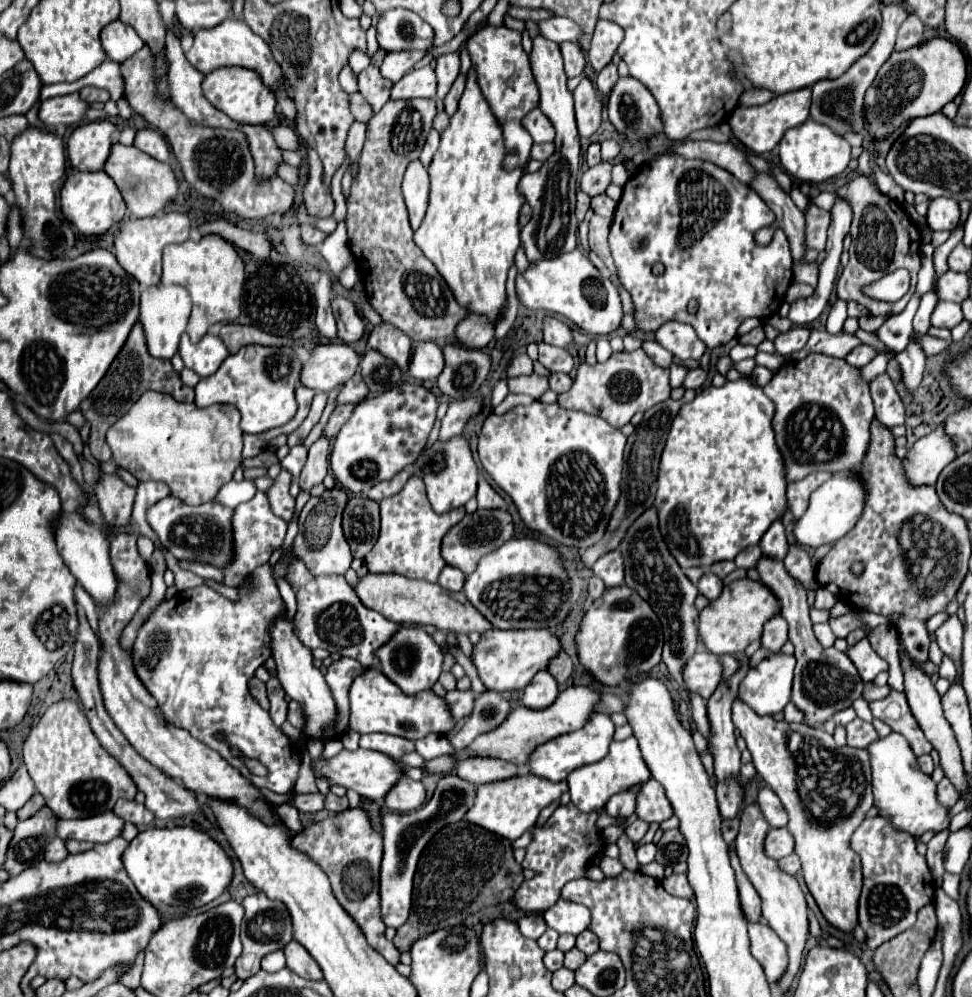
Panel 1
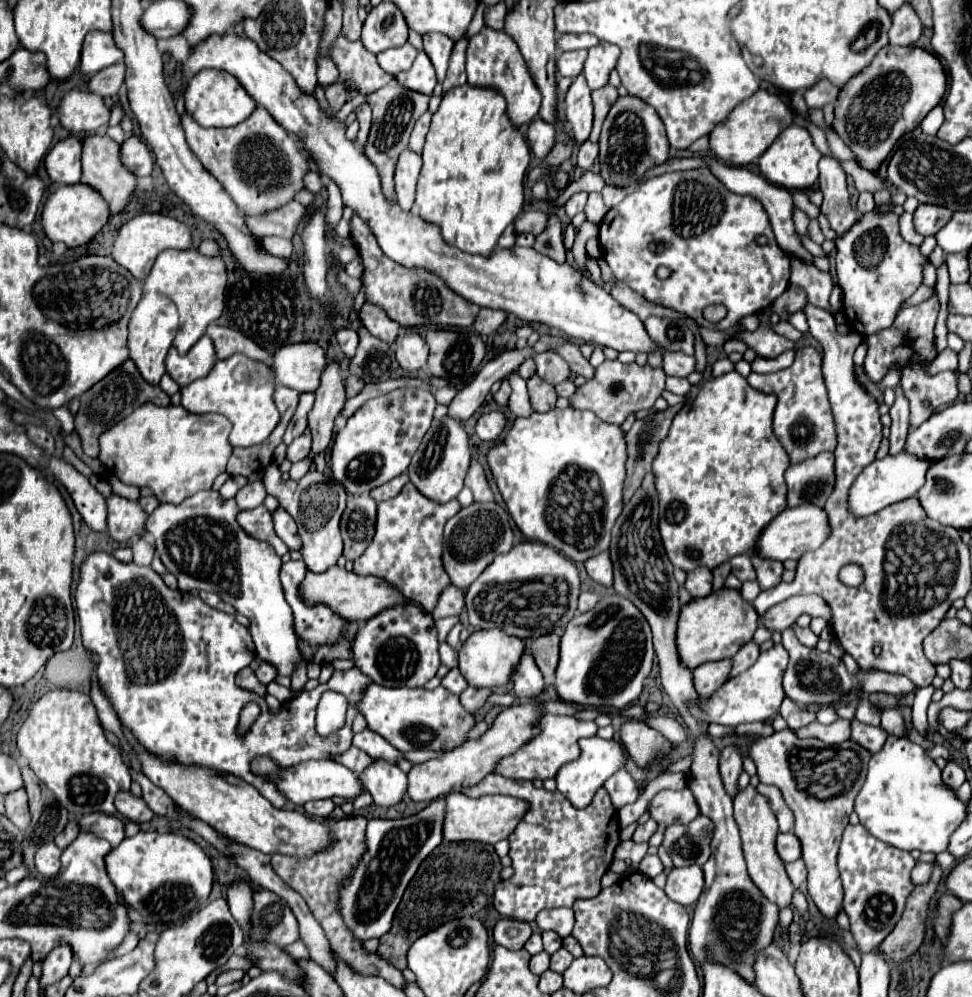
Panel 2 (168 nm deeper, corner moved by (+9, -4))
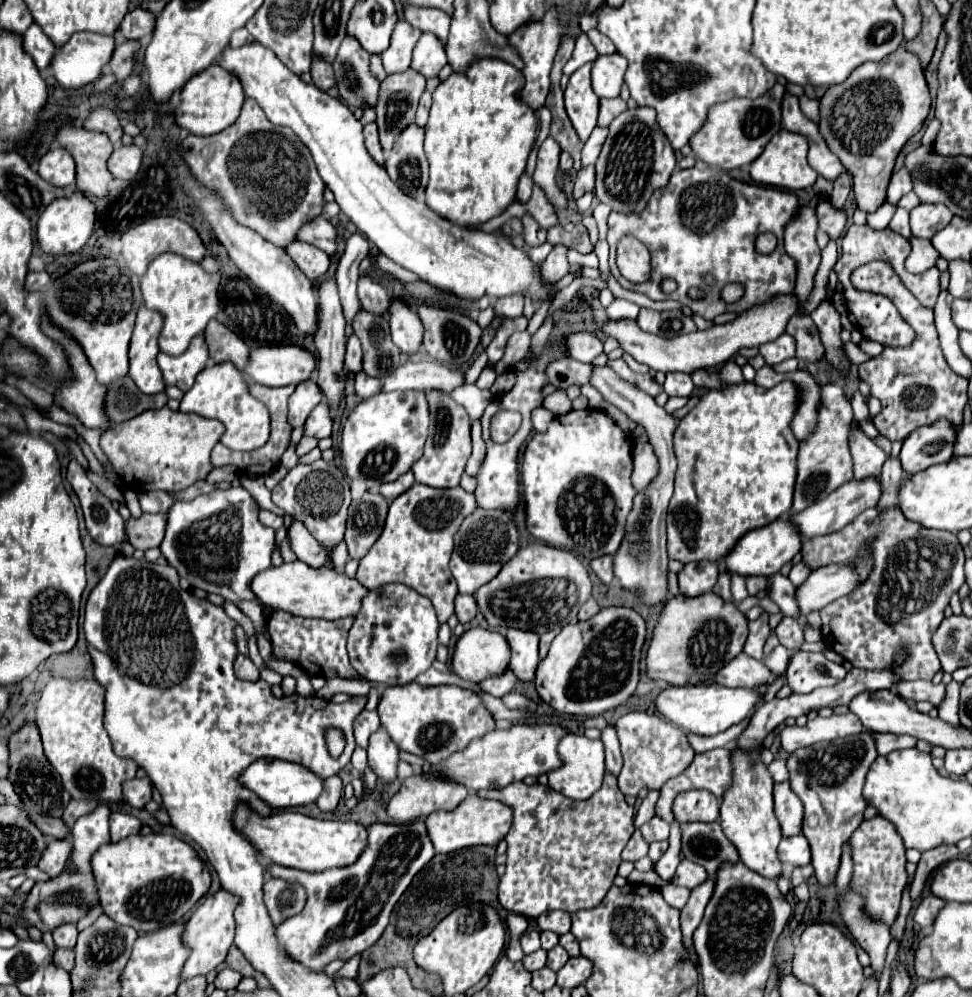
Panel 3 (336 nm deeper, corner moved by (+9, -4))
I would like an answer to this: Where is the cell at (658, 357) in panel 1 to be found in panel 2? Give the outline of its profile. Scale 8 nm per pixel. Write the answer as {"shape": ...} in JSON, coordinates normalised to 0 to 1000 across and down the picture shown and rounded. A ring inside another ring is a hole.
{"shape":[[[691,354],[683,360],[683,372],[685,376],[695,378],[708,378],[712,372],[716,372],[716,358],[704,356],[704,354]]]}

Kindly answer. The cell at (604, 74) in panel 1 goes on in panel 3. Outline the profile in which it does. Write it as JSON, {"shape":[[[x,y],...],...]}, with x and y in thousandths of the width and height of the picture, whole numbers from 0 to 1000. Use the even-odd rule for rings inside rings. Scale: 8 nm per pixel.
{"shape":[[[638,97],[632,99],[617,99],[617,115],[615,115],[615,127],[626,127],[632,117],[636,117],[640,111],[644,111],[644,101]]]}

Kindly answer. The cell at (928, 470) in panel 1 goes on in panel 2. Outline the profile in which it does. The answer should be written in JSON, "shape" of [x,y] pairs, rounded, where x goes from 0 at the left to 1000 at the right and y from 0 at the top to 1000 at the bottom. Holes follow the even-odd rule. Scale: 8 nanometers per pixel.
{"shape":[[[932,452],[924,454],[924,456],[914,456],[905,462],[897,462],[877,484],[874,492],[872,492],[872,513],[879,519],[889,519],[889,517],[897,517],[918,505],[930,503],[934,498],[940,498],[944,494],[944,490],[951,484],[951,476],[957,468],[957,462],[947,462],[940,460],[940,456],[932,456]]]}

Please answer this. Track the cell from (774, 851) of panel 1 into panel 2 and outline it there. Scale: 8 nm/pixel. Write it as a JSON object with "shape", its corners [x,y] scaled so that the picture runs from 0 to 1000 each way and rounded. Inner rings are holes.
{"shape":[[[800,836],[798,852],[800,852],[800,858],[802,858],[809,866],[819,864],[819,862],[825,860],[823,842],[821,842],[817,836]]]}

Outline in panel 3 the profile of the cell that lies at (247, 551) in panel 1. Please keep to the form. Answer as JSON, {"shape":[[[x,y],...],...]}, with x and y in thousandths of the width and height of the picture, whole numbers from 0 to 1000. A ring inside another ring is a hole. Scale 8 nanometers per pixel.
{"shape":[[[267,511],[267,525],[270,527],[276,527],[276,529],[280,529],[280,531],[288,531],[290,529],[290,519],[288,517],[284,517],[284,515],[280,515],[280,513],[274,513],[274,511]]]}

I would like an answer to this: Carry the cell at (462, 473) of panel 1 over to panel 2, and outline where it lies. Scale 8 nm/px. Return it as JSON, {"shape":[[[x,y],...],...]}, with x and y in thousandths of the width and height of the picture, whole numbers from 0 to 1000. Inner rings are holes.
{"shape":[[[457,416],[455,420],[444,422],[444,428],[436,436],[428,456],[424,458],[420,476],[434,496],[438,496],[440,501],[449,501],[451,505],[459,505],[475,492],[481,466],[484,466],[484,448],[477,426],[473,420]]]}

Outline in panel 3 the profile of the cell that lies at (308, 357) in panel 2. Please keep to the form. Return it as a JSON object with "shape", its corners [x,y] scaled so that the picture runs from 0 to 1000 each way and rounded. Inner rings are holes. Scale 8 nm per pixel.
{"shape":[[[307,346],[265,348],[257,354],[253,374],[259,382],[274,388],[307,386],[325,370],[325,358]]]}

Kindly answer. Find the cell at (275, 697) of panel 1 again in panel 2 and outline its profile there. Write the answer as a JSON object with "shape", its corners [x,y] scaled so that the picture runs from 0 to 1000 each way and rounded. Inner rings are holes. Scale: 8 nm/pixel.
{"shape":[[[267,663],[267,669],[263,671],[263,679],[265,679],[272,687],[276,687],[278,683],[282,683],[282,681],[286,679],[286,671],[282,671],[278,665]]]}

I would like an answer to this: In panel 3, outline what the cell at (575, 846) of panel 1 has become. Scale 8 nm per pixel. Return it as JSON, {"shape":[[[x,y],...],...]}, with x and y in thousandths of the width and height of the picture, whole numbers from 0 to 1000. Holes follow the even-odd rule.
{"shape":[[[623,775],[619,789],[603,803],[588,803],[582,801],[578,795],[568,793],[568,789],[556,785],[541,787],[539,783],[525,785],[516,791],[492,793],[490,797],[496,801],[516,803],[529,811],[529,825],[521,838],[521,876],[512,886],[512,906],[521,914],[551,922],[556,916],[566,912],[578,912],[584,916],[609,912],[621,902],[636,876],[636,868],[640,864],[638,856],[652,836],[652,809],[644,807],[632,777]]]}

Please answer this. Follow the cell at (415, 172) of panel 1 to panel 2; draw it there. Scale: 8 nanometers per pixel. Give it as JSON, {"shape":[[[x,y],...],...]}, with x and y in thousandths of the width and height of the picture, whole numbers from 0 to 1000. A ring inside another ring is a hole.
{"shape":[[[416,149],[409,157],[407,172],[405,172],[405,184],[407,184],[407,198],[412,208],[424,210],[426,196],[428,196],[428,182],[434,170],[434,157],[426,153],[424,149]]]}

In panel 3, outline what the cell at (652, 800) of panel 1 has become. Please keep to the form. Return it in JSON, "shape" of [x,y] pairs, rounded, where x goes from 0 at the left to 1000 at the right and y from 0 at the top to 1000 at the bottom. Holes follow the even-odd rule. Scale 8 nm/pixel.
{"shape":[[[722,791],[722,793],[704,793],[693,801],[691,815],[698,825],[712,823],[737,823],[739,821],[739,801]]]}

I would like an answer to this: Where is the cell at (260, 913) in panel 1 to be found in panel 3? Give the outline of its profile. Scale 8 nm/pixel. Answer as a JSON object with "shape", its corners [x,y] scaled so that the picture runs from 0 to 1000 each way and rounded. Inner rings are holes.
{"shape":[[[276,882],[272,886],[272,906],[280,926],[292,926],[307,918],[313,910],[315,896],[309,888],[298,888],[290,882]]]}

